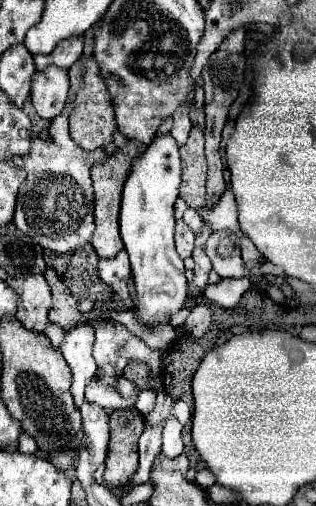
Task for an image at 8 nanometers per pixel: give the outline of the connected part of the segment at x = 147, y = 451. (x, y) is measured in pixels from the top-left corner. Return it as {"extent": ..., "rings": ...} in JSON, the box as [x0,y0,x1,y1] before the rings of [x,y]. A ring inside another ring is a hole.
{"extent":[132,424,162,484],"rings":[[[148,424],[138,440],[138,452],[140,452],[140,466],[138,472],[132,476],[134,484],[144,484],[148,482],[150,468],[154,458],[160,454],[162,448],[162,424]]]}

